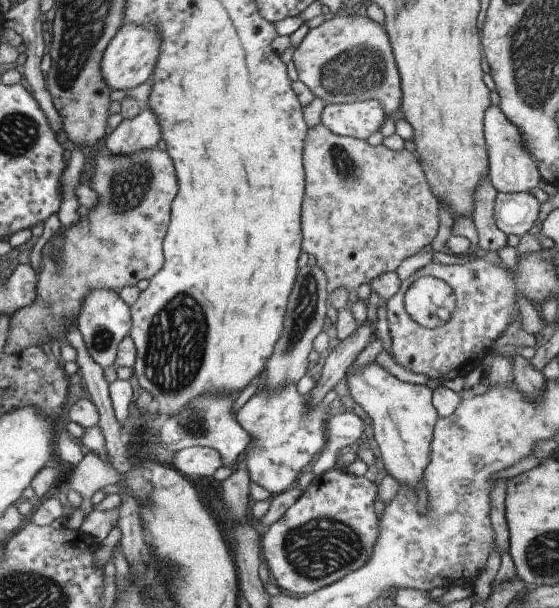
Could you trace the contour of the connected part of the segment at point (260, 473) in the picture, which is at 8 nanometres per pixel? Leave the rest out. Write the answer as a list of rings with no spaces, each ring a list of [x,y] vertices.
[[[287,383],[277,393],[267,395],[263,390],[252,395],[235,412],[237,423],[251,436],[249,450],[242,461],[247,468],[249,480],[278,495],[294,486],[298,472],[312,463],[325,444],[325,420],[327,411],[335,404],[337,395],[331,388],[322,401],[313,409],[307,404],[308,394],[300,396],[296,392],[296,383]]]

